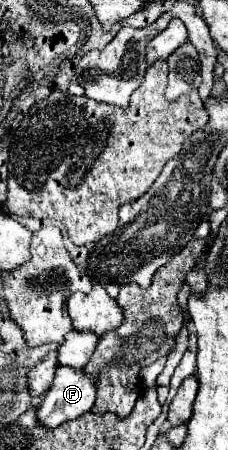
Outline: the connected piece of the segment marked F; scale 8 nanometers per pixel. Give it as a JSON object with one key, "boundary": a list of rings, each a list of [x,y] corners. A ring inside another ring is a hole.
{"boundary":[[[58,367],[54,383],[50,387],[50,391],[46,393],[44,401],[38,407],[38,417],[40,421],[44,421],[44,425],[48,427],[58,427],[70,419],[78,419],[80,415],[84,415],[86,411],[92,409],[94,401],[96,401],[96,375],[88,375],[82,369],[74,369],[74,367]]]}

